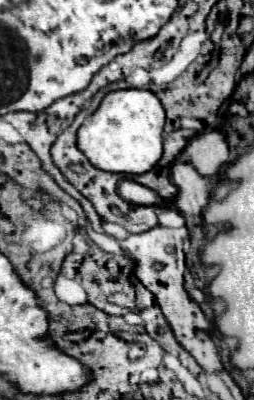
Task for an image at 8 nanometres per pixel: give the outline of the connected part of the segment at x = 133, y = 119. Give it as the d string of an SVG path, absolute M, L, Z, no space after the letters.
M137 88L115 90L103 98L103 102L93 114L91 124L79 128L77 146L99 170L145 174L163 156L163 126L165 108L153 92Z

